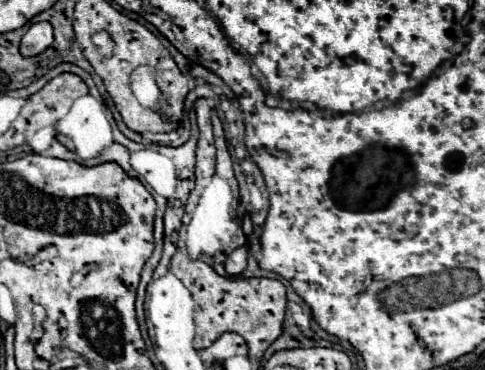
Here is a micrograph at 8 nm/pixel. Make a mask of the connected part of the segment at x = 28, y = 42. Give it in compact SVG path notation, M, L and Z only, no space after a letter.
M36 22L24 34L22 44L20 44L20 52L22 52L22 56L36 56L36 54L44 52L50 44L52 44L50 22Z

